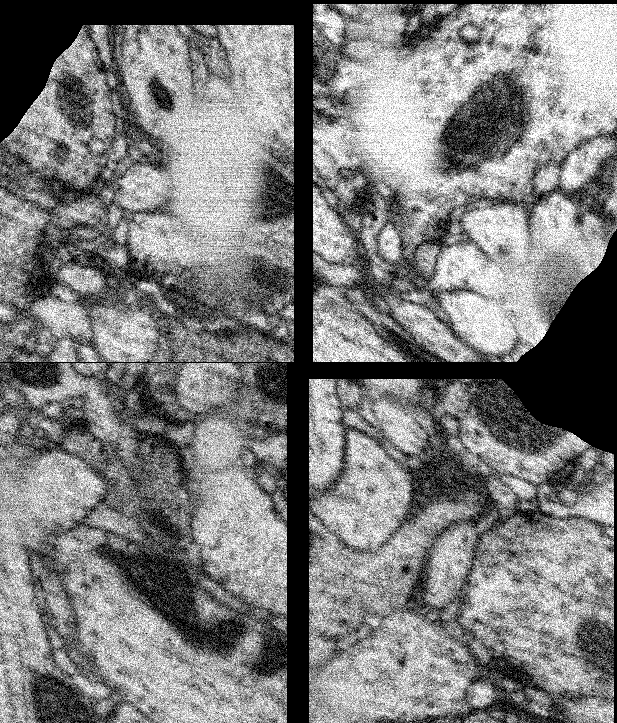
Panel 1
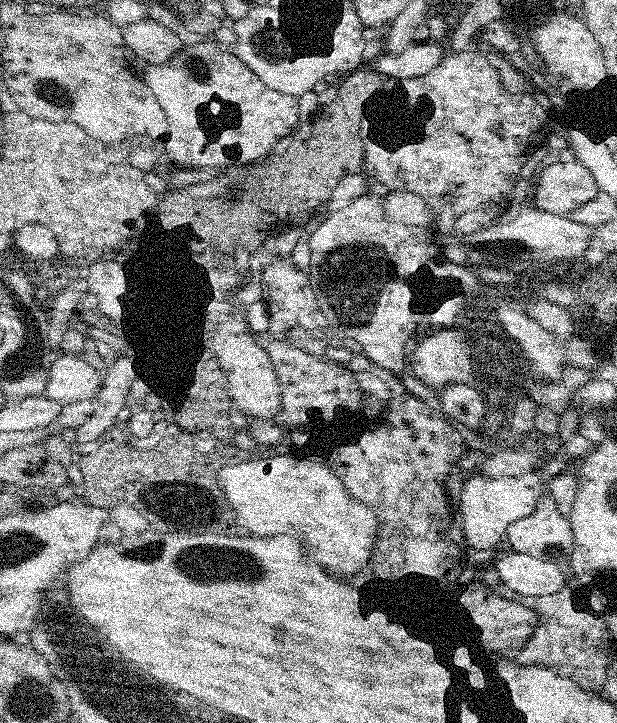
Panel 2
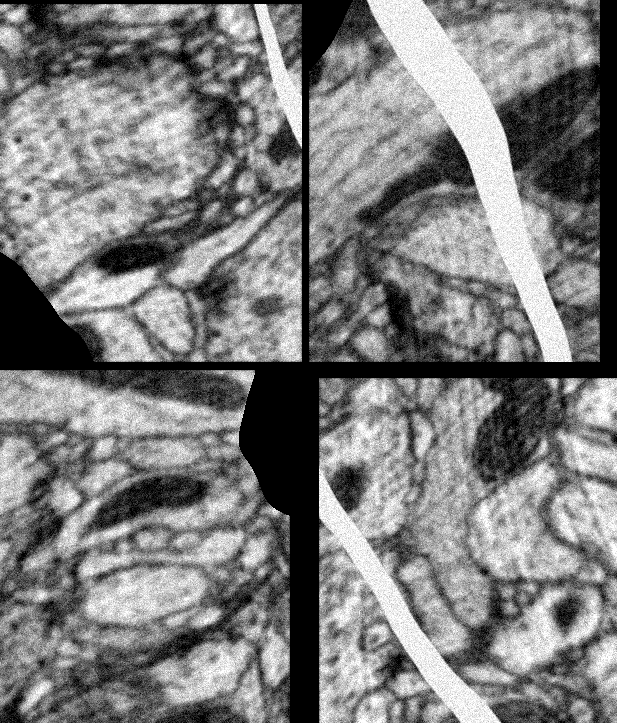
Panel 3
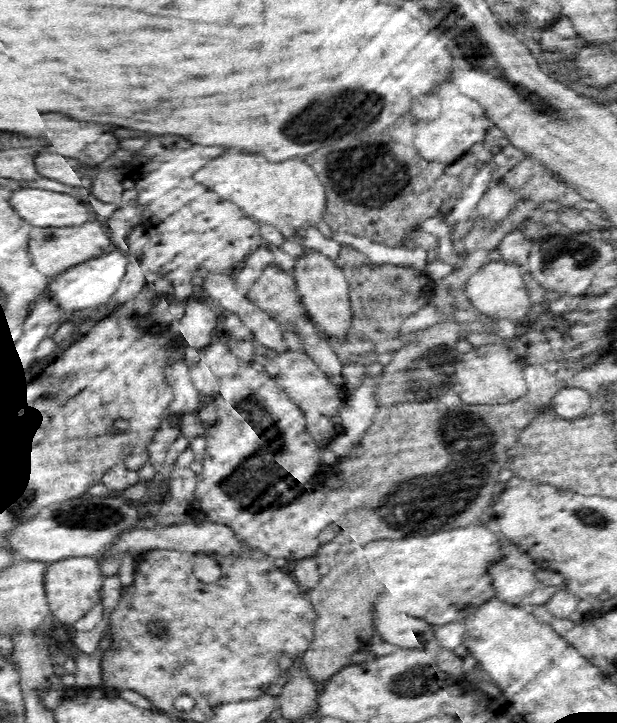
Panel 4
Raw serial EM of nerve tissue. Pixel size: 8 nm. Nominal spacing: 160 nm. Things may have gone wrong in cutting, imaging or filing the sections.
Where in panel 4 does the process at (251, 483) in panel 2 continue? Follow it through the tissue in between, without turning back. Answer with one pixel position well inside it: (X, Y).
(287, 195)

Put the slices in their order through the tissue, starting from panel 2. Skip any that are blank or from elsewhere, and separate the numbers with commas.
2, 4, 3, 1

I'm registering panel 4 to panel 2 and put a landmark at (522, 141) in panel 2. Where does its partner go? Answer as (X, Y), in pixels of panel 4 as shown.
(143, 639)

